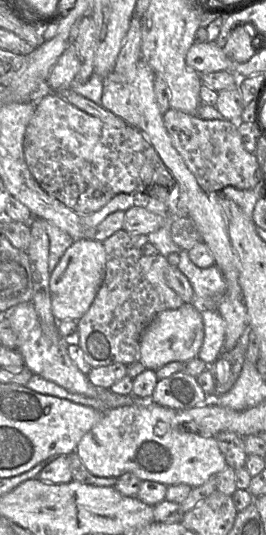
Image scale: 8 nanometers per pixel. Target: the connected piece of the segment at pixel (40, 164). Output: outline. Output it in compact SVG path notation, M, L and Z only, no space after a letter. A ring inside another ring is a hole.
M41 92L36 97L36 110L26 128L23 150L27 166L38 184L49 195L77 214L91 214L119 193L143 192L164 203L169 213L180 213L178 212L179 190L176 182L143 133L131 125L122 128L106 125L54 92ZM145 163L151 163L155 169L151 182L146 185L140 177L141 168Z

